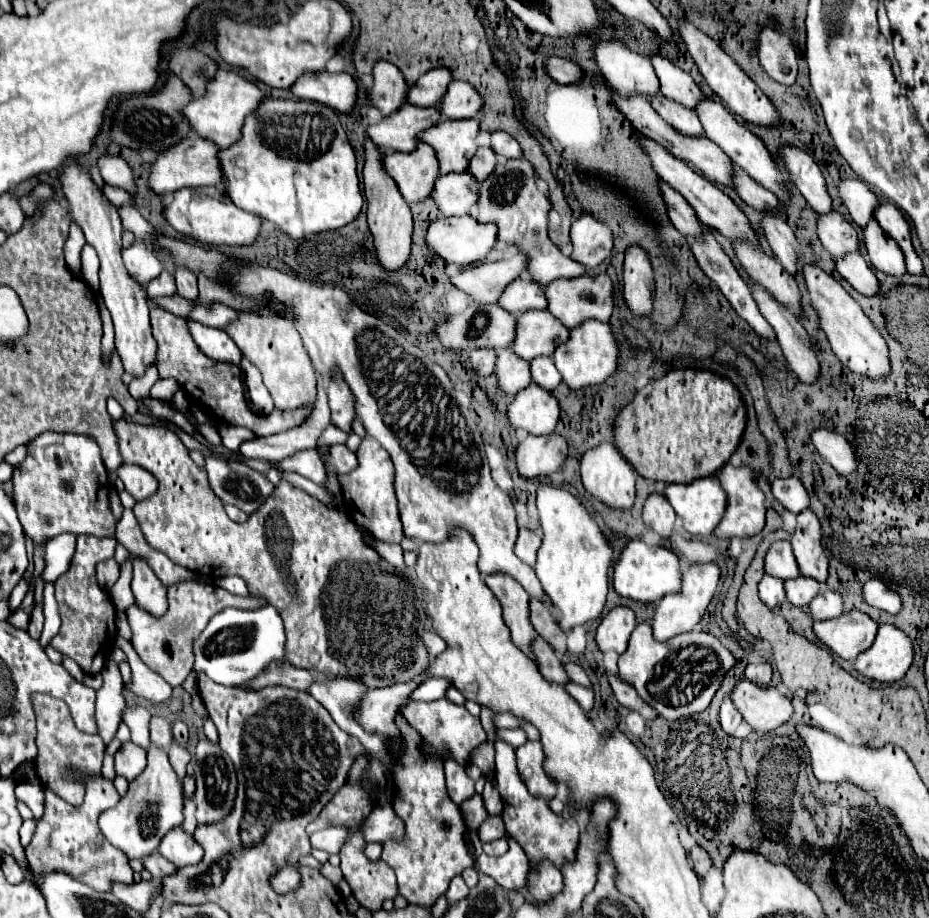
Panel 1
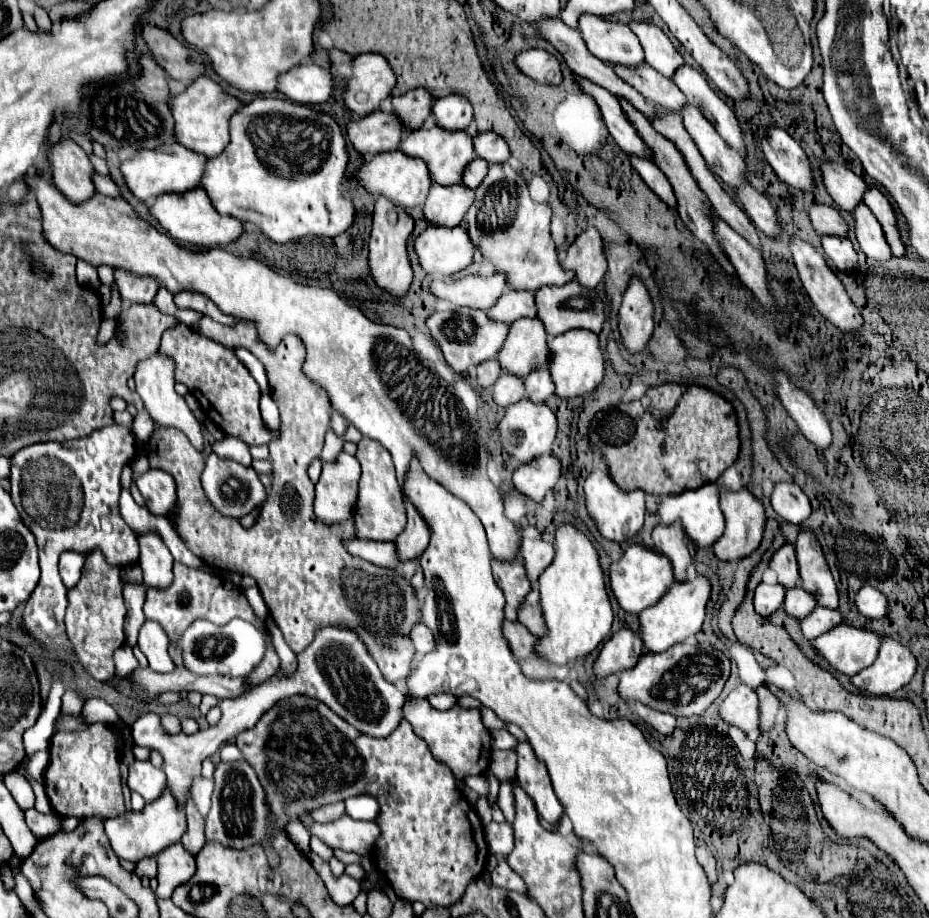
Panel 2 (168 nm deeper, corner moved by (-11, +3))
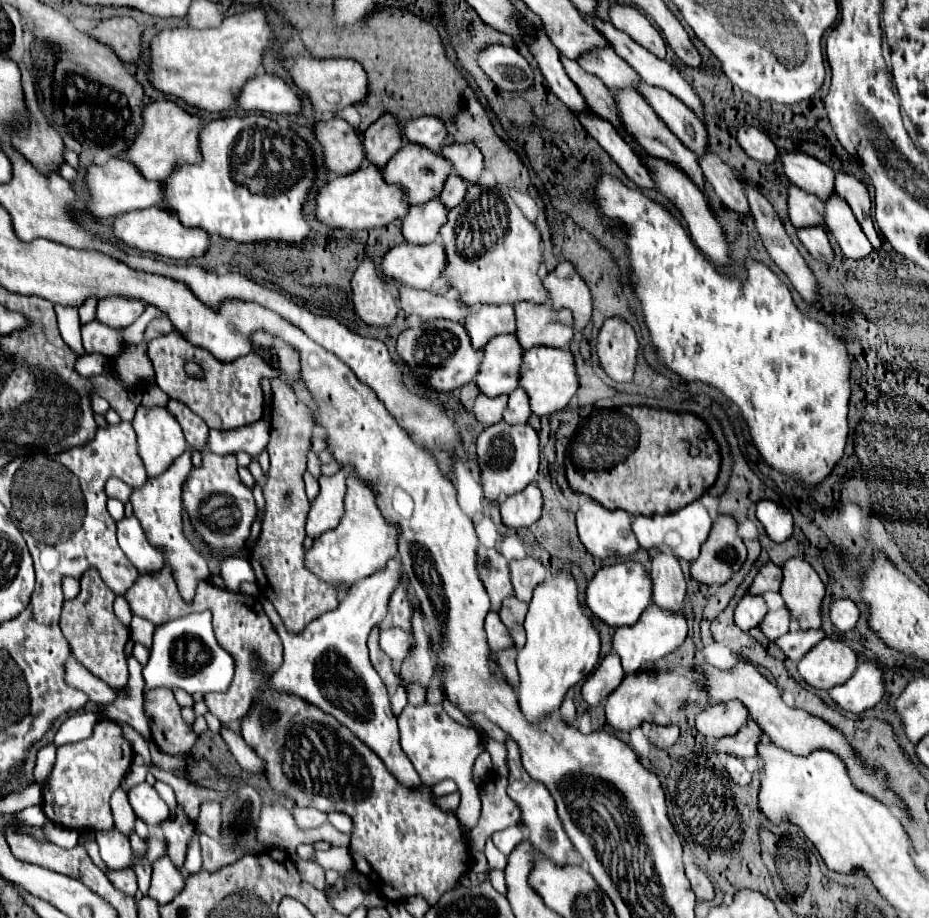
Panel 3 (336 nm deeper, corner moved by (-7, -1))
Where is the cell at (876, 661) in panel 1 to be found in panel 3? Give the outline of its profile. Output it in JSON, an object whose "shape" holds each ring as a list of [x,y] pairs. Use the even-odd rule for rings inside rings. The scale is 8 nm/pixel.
{"shape":[[[859,663],[853,677],[829,691],[831,699],[849,713],[863,713],[875,707],[885,693],[883,671],[873,663]]]}

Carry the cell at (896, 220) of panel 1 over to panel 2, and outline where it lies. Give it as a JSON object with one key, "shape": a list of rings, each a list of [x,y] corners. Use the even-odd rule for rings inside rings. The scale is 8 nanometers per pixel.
{"shape":[[[875,185],[869,187],[869,191],[865,193],[865,205],[875,213],[875,217],[879,219],[883,229],[895,229],[895,233],[901,233],[897,213],[879,187],[875,187]]]}

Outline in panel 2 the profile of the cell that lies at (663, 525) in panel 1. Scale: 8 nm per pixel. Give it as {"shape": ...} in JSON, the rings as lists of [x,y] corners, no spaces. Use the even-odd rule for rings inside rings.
{"shape":[[[659,523],[653,529],[653,541],[655,541],[655,547],[659,549],[659,553],[669,557],[673,571],[675,571],[675,579],[685,581],[687,579],[685,569],[691,563],[691,555],[687,549],[689,537],[687,537],[687,533],[683,533],[683,527]]]}

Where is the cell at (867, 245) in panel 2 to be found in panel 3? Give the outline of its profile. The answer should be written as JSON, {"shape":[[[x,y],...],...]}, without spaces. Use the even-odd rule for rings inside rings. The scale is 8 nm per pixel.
{"shape":[[[835,193],[829,197],[829,201],[825,201],[825,227],[835,237],[845,257],[863,259],[873,251],[851,207]]]}

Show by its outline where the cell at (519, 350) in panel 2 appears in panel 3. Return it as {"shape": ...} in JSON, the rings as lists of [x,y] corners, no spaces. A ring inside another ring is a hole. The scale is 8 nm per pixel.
{"shape":[[[515,335],[493,337],[483,347],[483,361],[475,379],[477,389],[487,397],[511,393],[517,385],[517,373],[521,365],[523,349],[515,341]]]}

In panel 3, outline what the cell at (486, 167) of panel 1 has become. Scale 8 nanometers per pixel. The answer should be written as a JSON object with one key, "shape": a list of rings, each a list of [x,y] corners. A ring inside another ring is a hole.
{"shape":[[[451,173],[443,185],[443,191],[439,193],[439,201],[441,201],[441,205],[447,205],[447,209],[453,209],[455,205],[459,205],[463,201],[465,193],[467,193],[467,181],[463,181],[455,173]]]}

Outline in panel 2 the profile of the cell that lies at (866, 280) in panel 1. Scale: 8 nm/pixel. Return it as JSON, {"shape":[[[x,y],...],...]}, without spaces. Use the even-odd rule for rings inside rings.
{"shape":[[[825,235],[825,237],[821,237],[821,243],[823,243],[825,253],[831,257],[831,261],[835,261],[835,267],[839,271],[843,271],[847,275],[855,273],[855,265],[859,263],[859,257],[849,239]]]}

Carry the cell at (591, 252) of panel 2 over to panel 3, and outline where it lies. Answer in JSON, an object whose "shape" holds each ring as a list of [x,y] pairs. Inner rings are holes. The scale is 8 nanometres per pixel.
{"shape":[[[559,263],[545,279],[543,287],[549,293],[553,309],[569,309],[573,313],[575,339],[581,339],[583,329],[591,321],[591,293],[571,263]]]}

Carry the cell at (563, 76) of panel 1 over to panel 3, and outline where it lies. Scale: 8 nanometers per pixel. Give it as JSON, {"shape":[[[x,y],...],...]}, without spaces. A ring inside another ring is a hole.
{"shape":[[[487,45],[479,51],[477,65],[495,87],[505,91],[525,91],[533,83],[529,63],[513,47]]]}

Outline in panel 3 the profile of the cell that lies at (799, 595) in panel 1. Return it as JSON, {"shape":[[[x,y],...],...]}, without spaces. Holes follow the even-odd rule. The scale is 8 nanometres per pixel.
{"shape":[[[768,591],[762,596],[768,607],[768,612],[759,627],[761,627],[763,635],[765,635],[769,641],[775,641],[777,637],[781,637],[781,635],[785,635],[785,633],[789,631],[791,617],[789,617],[789,613],[787,613],[787,607],[779,591]]]}

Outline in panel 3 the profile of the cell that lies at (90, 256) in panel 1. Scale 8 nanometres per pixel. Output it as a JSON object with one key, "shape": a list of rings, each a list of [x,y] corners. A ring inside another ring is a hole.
{"shape":[[[89,299],[81,309],[79,309],[79,321],[81,321],[81,325],[85,325],[85,323],[89,323],[95,315],[95,307],[97,307],[97,303],[95,303],[95,299]]]}

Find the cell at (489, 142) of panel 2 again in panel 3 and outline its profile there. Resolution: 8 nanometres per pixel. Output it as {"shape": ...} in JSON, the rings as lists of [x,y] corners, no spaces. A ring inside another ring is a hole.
{"shape":[[[447,143],[439,151],[439,155],[447,161],[451,161],[455,175],[463,177],[465,181],[477,181],[481,169],[483,169],[483,155],[473,143]]]}

